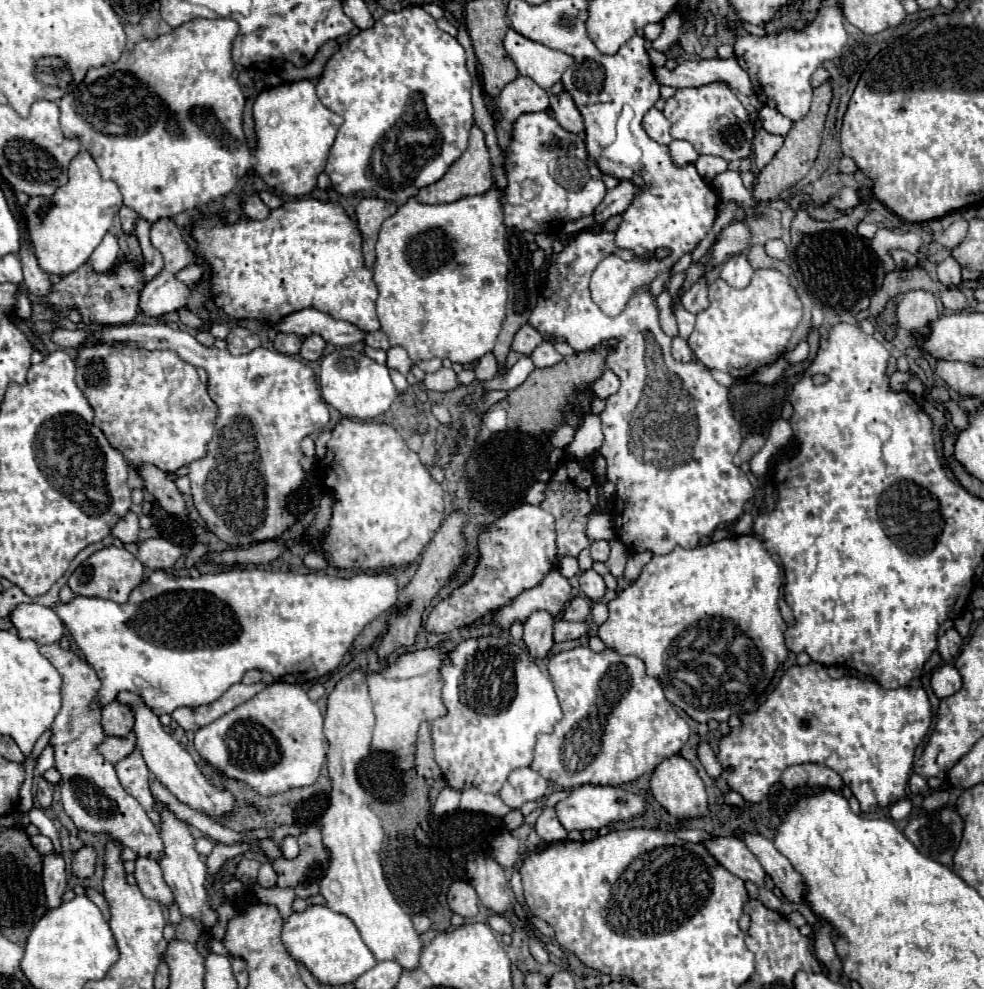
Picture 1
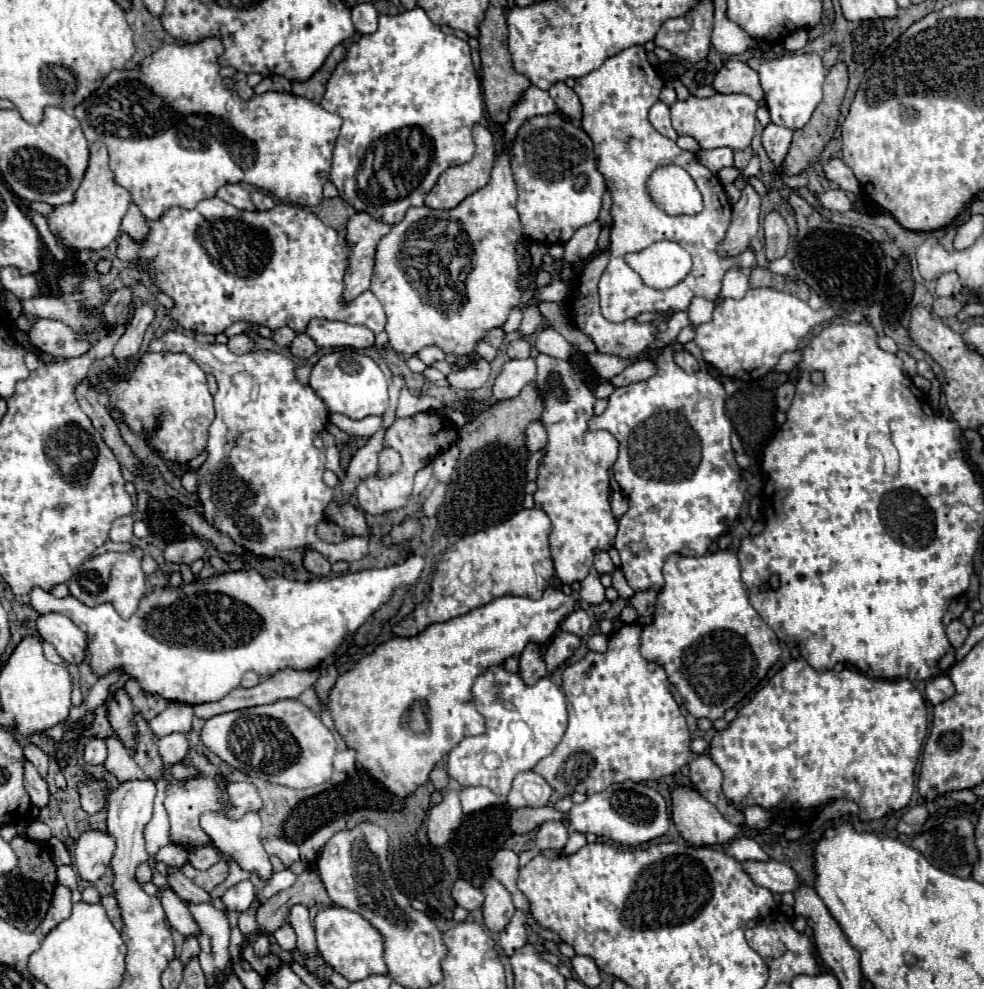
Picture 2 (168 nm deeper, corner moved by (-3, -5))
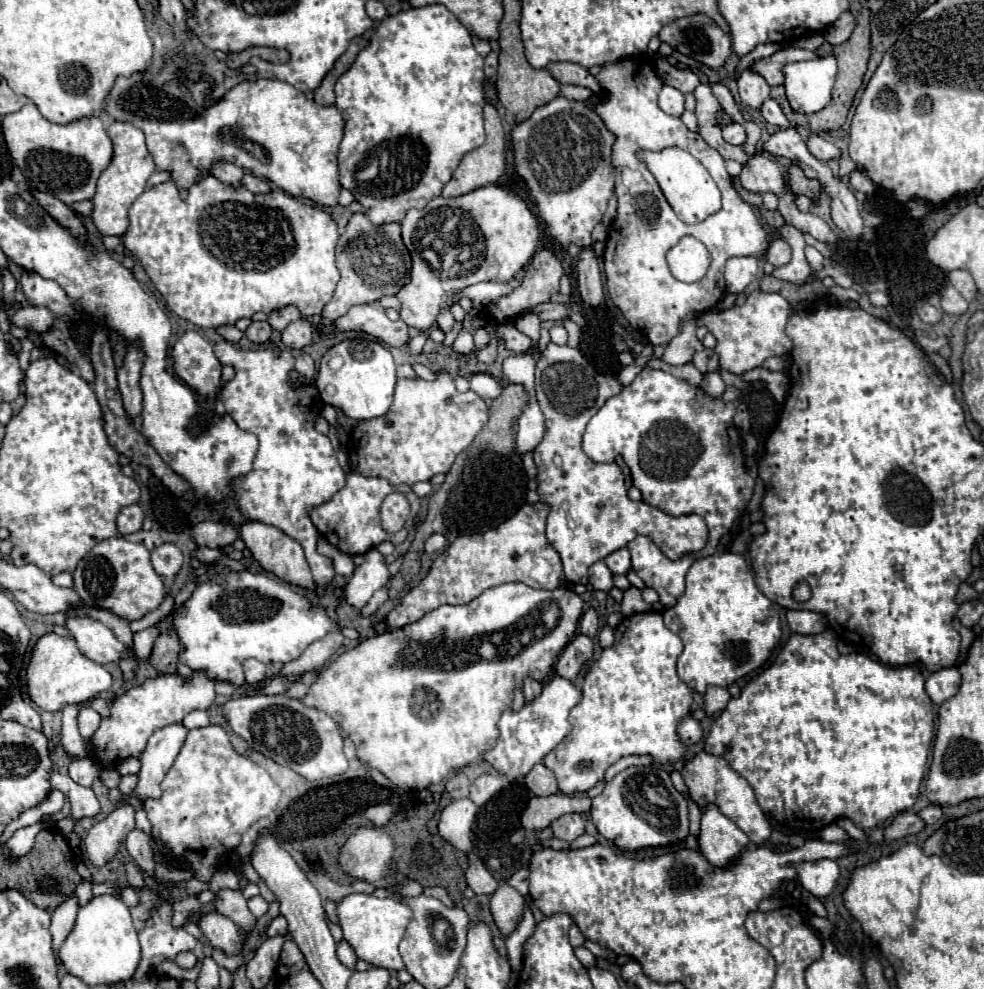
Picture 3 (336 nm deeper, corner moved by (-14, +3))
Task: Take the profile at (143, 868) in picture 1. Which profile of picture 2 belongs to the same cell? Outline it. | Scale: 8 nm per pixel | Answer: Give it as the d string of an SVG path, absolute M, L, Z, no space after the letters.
M165 889L161 893L163 893L161 905L163 905L165 915L167 915L169 923L173 925L173 929L177 929L183 937L191 937L191 935L197 937L197 923L195 923L191 911L177 897L177 893L171 891L171 889Z

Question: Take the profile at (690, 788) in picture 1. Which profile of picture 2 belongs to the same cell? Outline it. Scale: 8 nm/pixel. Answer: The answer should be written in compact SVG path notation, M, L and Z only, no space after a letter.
M689 787L675 789L673 793L673 821L681 837L695 847L725 845L741 829L725 821L707 799Z

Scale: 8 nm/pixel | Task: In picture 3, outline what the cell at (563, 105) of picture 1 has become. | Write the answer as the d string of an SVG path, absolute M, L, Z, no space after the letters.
M550 63L548 71L562 85L580 85L580 87L586 87L586 89L590 89L594 93L600 91L600 85L588 73L588 69L584 69L584 67L576 65L576 63Z

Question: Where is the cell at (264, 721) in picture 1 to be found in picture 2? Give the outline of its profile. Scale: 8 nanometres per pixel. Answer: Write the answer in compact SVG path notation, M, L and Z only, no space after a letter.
M283 699L271 705L247 707L245 711L229 711L225 715L215 715L213 719L205 721L201 741L207 749L211 749L231 767L247 773L249 777L287 785L293 789L307 789L325 783L333 773L333 755L337 753L333 733L321 723L319 715L313 709L301 705L297 699Z

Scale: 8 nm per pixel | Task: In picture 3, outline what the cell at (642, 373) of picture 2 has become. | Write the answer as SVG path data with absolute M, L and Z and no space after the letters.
M696 317L684 319L680 323L680 333L668 343L668 349L664 351L662 361L670 363L670 365L684 365L700 349L704 349L704 347L696 337Z

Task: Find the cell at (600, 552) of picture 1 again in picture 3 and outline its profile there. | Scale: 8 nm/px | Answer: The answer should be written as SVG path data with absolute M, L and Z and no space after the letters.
M622 547L622 549L614 551L614 553L610 553L610 555L604 559L604 563L608 565L608 569L610 569L612 573L626 573L626 571L630 569L630 553L628 553L626 547Z

